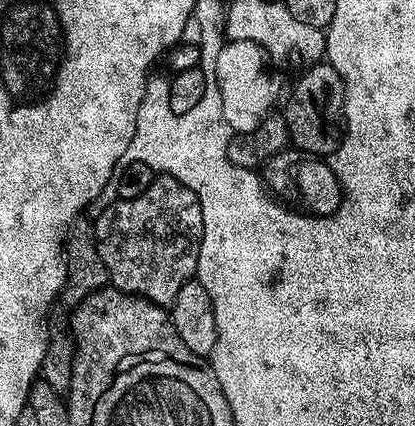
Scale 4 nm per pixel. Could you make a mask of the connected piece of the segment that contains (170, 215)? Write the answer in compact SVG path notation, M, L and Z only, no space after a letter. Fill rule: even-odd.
M169 176L155 177L154 182L148 184L148 188L144 188L144 192L140 192L140 196L136 196L135 198L118 198L114 200L111 206L104 207L103 210L99 212L98 219L94 222L94 234L92 233L92 241L110 277L109 285L113 287L113 289L123 290L125 294L138 294L142 298L147 298L148 301L154 302L157 306L163 308L169 307L170 303L176 300L176 292L180 292L180 288L184 288L184 284L195 277L198 268L198 243L201 242L201 240L202 209L198 203L198 198L183 182Z

